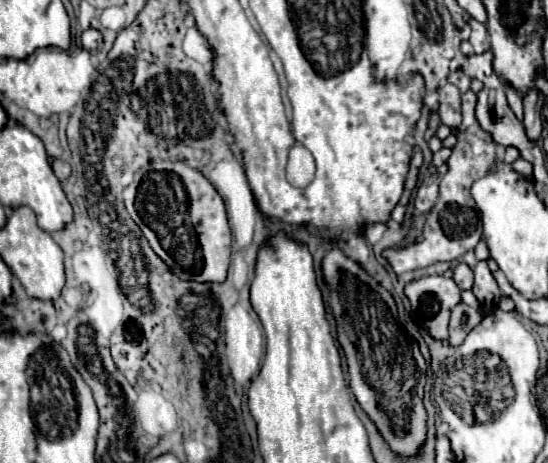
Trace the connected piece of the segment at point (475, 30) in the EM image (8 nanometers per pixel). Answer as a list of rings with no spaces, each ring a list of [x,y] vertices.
[[[469,19],[469,27],[471,27],[469,43],[473,45],[475,53],[485,53],[485,51],[489,51],[489,35],[487,35],[485,25],[479,23],[479,21],[475,21],[475,19]]]

